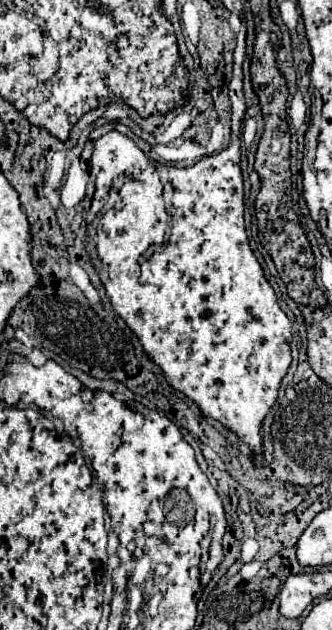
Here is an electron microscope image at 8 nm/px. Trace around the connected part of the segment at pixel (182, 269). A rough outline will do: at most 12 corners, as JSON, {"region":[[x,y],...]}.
{"region":[[95,141],[97,275],[145,353],[255,451],[291,321],[231,143],[167,183]]}

